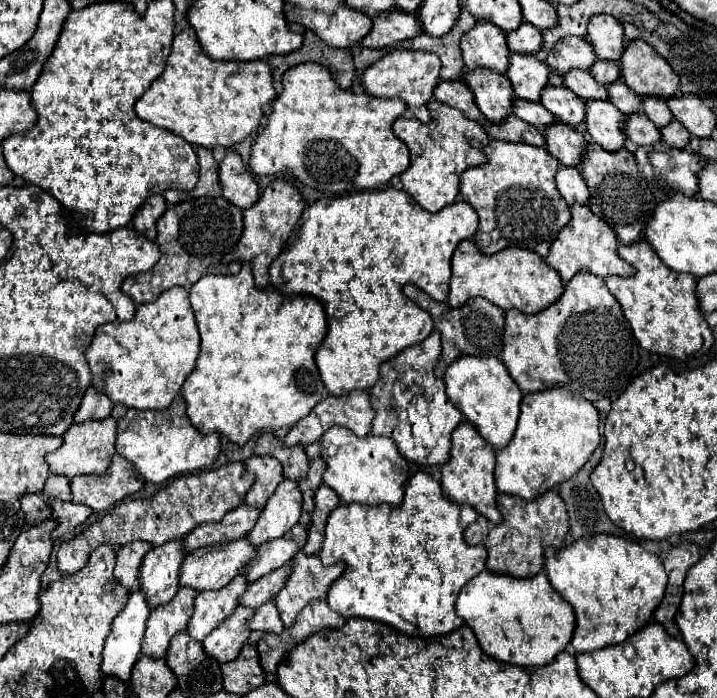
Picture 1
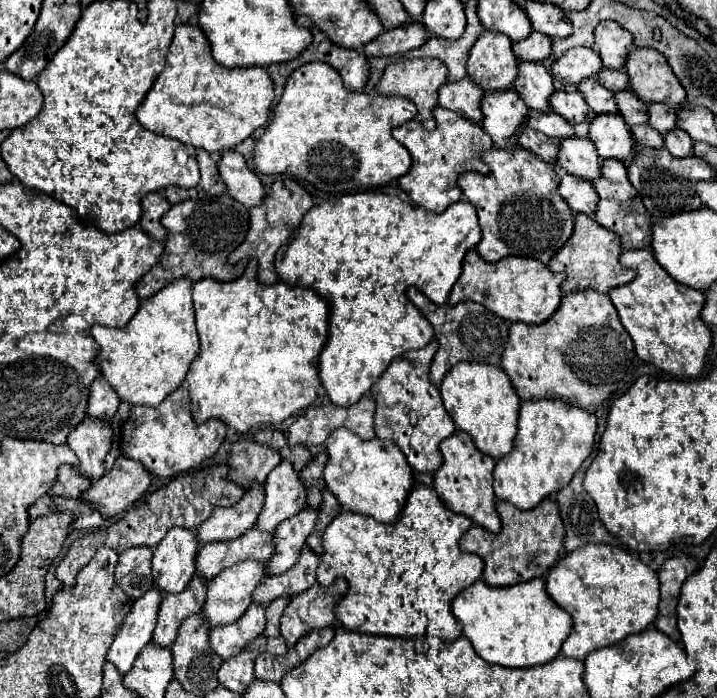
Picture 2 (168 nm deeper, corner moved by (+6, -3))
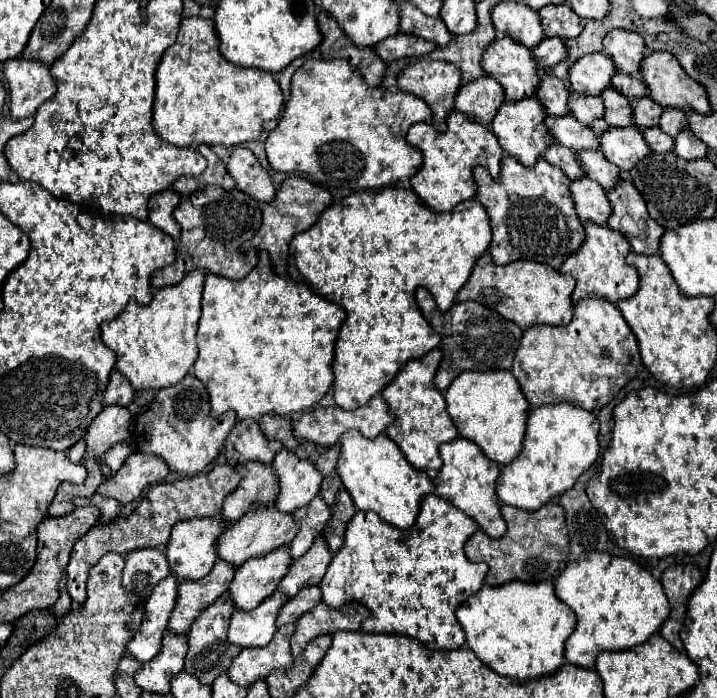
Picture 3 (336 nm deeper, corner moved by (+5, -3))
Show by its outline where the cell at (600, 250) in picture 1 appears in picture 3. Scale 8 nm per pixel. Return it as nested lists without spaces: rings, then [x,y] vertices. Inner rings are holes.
[[[593,222],[585,224],[585,232],[587,232],[587,238],[585,238],[583,246],[575,254],[571,254],[559,270],[561,274],[569,274],[577,280],[577,286],[571,296],[573,304],[577,304],[579,300],[589,298],[589,296],[605,298],[613,304],[619,300],[631,298],[639,288],[639,274],[633,266],[629,266],[625,262],[625,256],[631,252],[627,238],[617,230],[611,230],[607,226],[597,226]]]

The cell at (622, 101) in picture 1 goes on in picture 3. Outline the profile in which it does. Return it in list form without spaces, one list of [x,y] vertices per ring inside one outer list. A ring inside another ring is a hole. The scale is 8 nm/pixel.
[[[643,96],[639,100],[633,100],[633,120],[637,128],[649,128],[659,126],[659,118],[663,114],[663,108],[655,104],[649,96]]]

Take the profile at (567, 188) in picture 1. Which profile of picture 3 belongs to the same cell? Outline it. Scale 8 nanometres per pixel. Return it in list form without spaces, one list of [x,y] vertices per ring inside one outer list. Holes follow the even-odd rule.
[[[583,176],[571,182],[571,196],[575,200],[575,210],[583,222],[607,224],[611,216],[611,204],[607,192],[591,178]]]

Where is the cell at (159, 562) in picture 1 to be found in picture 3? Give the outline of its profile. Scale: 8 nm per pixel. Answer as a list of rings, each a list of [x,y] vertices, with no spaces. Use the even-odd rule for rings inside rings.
[[[191,518],[177,522],[165,550],[171,572],[177,574],[179,580],[199,580],[207,576],[217,562],[217,534],[223,534],[225,530],[227,526],[221,522],[221,518]]]

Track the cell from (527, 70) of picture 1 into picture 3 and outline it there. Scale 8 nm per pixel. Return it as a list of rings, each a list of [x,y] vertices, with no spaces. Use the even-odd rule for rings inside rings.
[[[541,76],[541,86],[535,94],[539,98],[539,102],[547,108],[549,116],[565,116],[569,114],[569,90],[565,88],[565,82],[561,82],[555,76]]]

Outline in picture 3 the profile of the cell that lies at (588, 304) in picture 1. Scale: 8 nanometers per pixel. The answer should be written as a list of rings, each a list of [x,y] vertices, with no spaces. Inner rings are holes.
[[[585,298],[575,304],[573,320],[567,326],[527,328],[511,372],[531,406],[571,402],[583,410],[595,412],[609,404],[637,374],[639,364],[641,356],[637,338],[619,308],[607,300]]]

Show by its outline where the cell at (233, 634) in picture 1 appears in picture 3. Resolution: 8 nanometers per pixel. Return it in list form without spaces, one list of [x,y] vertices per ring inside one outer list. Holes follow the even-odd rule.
[[[277,590],[265,602],[261,602],[257,610],[235,610],[229,626],[229,642],[237,644],[239,648],[267,646],[277,632],[277,614],[287,600],[287,594],[281,594]]]

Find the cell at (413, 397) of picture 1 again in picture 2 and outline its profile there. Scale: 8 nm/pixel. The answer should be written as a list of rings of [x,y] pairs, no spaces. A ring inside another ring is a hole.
[[[432,340],[428,346],[420,350],[410,350],[400,358],[394,358],[388,370],[380,376],[376,386],[372,386],[370,394],[376,398],[376,414],[374,414],[374,432],[376,438],[392,438],[408,464],[416,472],[432,472],[438,470],[440,458],[440,442],[456,432],[456,426],[448,412],[442,406],[442,398],[438,388],[430,382],[430,362],[438,350],[438,342]]]

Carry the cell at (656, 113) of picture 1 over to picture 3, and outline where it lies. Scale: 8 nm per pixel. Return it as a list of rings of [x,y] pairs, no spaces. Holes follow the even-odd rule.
[[[667,108],[667,110],[663,112],[659,128],[661,128],[663,132],[667,132],[669,136],[677,136],[685,126],[687,126],[687,114],[685,114],[685,110]]]

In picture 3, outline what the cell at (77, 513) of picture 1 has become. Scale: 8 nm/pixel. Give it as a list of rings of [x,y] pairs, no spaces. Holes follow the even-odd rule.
[[[93,494],[91,498],[89,498],[89,504],[93,504],[93,506],[97,506],[99,510],[101,510],[101,522],[109,522],[109,520],[113,520],[115,516],[119,516],[119,512],[121,512],[121,502],[117,502],[115,498],[107,498],[107,496],[101,496],[101,494]]]

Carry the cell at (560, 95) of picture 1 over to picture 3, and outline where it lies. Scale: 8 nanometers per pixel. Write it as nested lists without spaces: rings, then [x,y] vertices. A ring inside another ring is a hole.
[[[573,96],[569,100],[571,116],[575,116],[583,124],[591,124],[595,118],[603,118],[605,106],[599,96]]]

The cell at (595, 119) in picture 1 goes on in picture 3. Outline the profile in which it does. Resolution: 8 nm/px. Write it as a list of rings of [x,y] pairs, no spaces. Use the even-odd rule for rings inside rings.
[[[635,126],[609,128],[607,132],[603,132],[599,140],[605,158],[615,166],[619,166],[621,170],[631,170],[651,152],[641,130]]]

